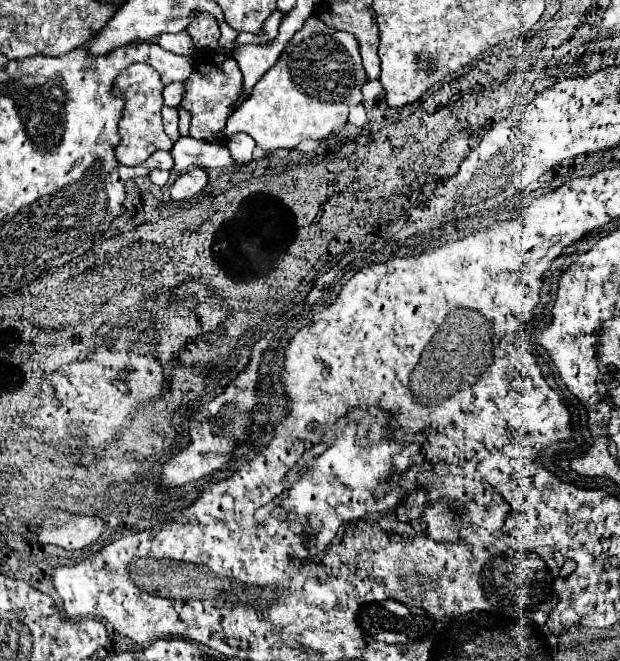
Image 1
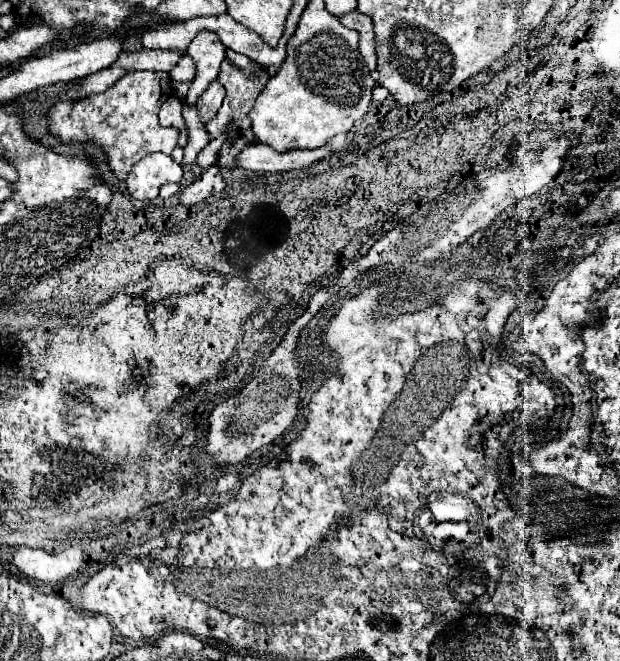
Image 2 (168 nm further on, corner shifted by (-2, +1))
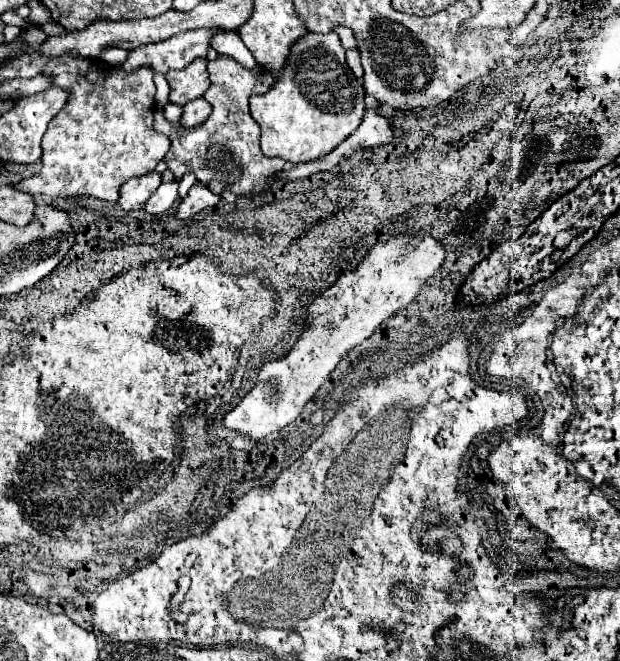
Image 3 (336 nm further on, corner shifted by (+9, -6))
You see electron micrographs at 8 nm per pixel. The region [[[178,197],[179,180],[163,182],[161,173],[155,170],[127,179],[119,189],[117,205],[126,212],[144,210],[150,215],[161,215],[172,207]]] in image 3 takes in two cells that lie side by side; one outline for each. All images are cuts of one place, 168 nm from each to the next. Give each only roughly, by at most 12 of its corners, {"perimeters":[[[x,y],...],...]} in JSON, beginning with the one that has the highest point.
{"perimeters":[[[161,173],[127,179],[117,205],[126,212],[142,211],[163,183]],[[179,180],[163,182],[144,205],[161,215],[179,197]]]}

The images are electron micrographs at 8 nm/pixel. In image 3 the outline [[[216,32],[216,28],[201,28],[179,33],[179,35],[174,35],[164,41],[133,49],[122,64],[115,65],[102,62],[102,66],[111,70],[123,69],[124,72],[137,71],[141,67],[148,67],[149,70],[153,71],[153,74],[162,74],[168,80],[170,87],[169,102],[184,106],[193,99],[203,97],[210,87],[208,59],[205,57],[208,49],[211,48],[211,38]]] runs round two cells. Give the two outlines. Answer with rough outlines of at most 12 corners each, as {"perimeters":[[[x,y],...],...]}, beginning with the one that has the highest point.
{"perimeters":[[[216,28],[179,33],[133,49],[124,72],[148,67],[165,76],[205,58]],[[207,58],[168,71],[169,102],[184,106],[211,84]]]}

